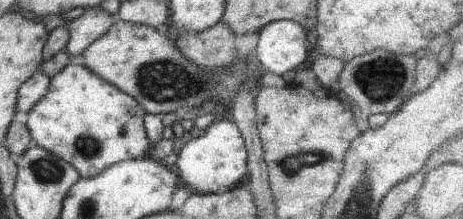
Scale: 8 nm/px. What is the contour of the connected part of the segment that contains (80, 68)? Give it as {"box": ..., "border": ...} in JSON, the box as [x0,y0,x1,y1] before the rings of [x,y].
{"box":[22,63,150,178],"border":[[[69,63],[51,76],[50,82],[43,98],[22,117],[35,146],[71,163],[81,178],[94,177],[119,161],[145,157],[150,146],[144,128],[147,113],[131,96],[92,74],[85,65]]]}

